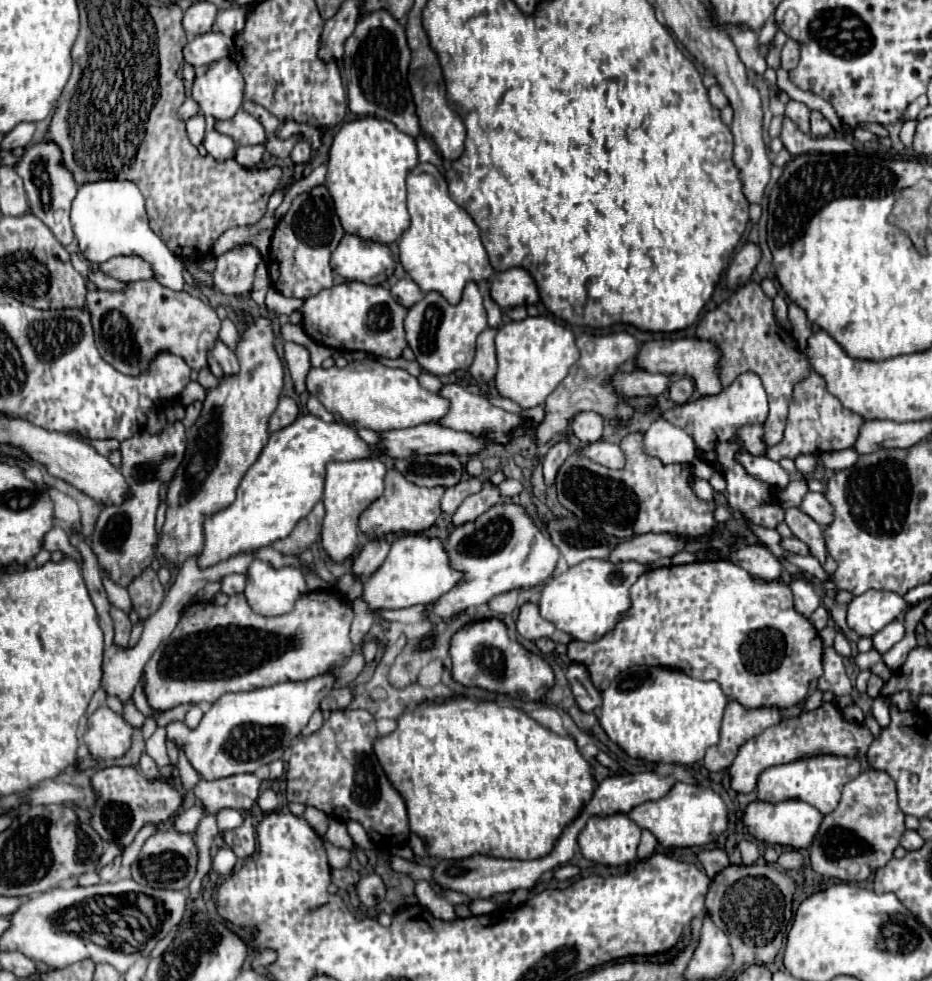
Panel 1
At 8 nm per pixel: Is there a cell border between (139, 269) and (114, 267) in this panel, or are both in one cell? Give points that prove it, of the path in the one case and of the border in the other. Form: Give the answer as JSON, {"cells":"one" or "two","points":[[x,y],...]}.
{"cells":"one","points":[[126,267]]}

